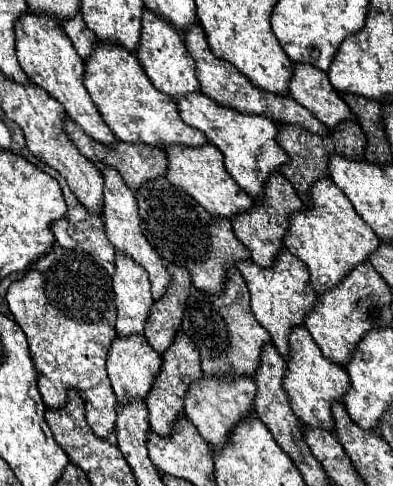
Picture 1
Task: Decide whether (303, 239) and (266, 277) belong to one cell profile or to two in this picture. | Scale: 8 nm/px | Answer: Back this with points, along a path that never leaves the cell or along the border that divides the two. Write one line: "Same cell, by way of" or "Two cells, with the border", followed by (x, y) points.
Two cells, with the border (283, 245), (308, 267), (310, 284), (312, 284), (312, 288), (317, 294)

